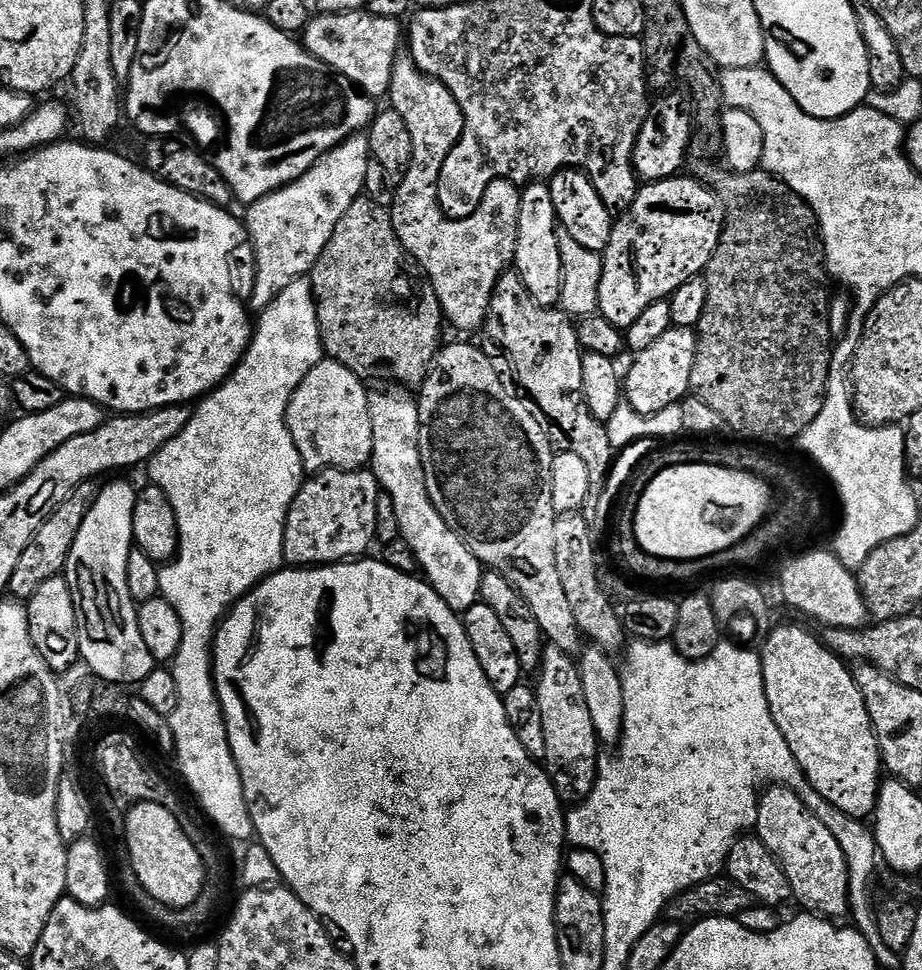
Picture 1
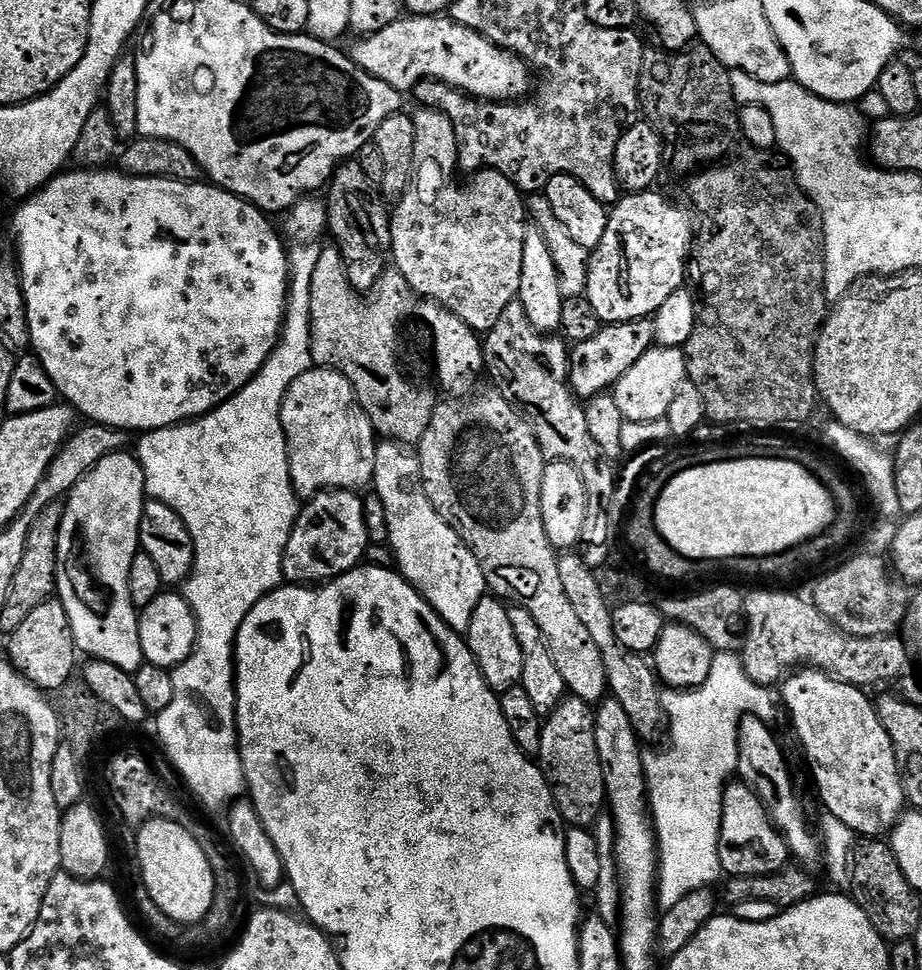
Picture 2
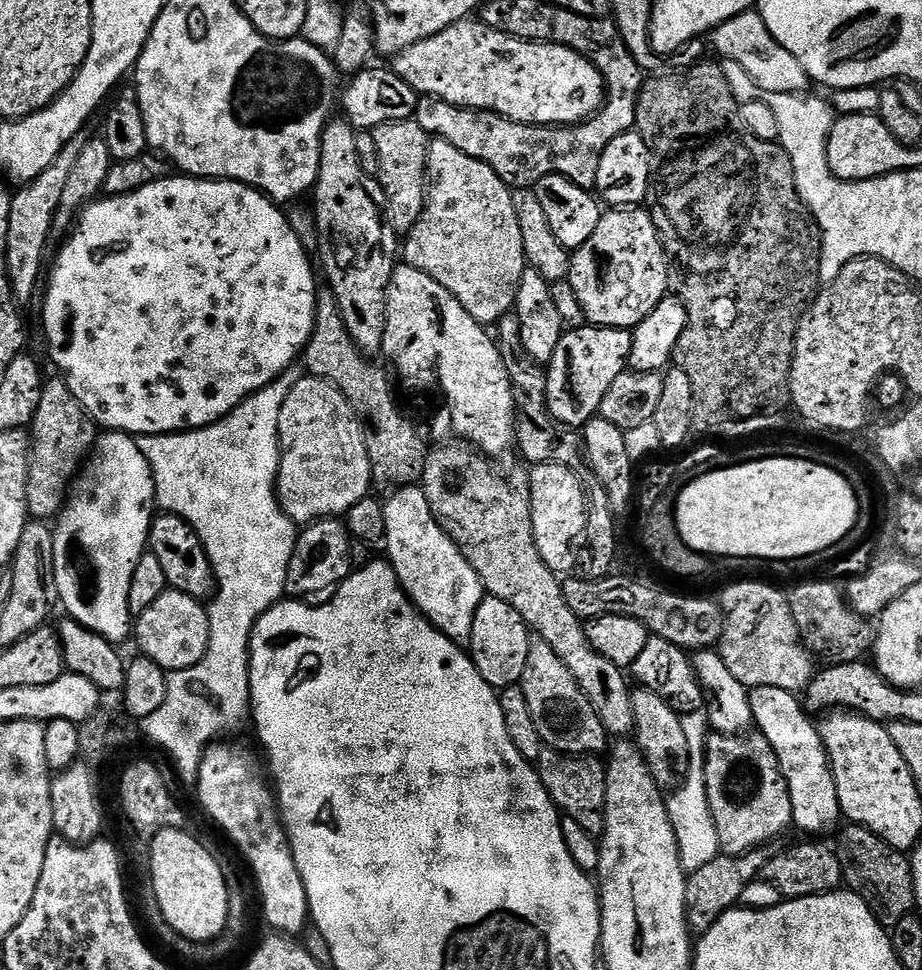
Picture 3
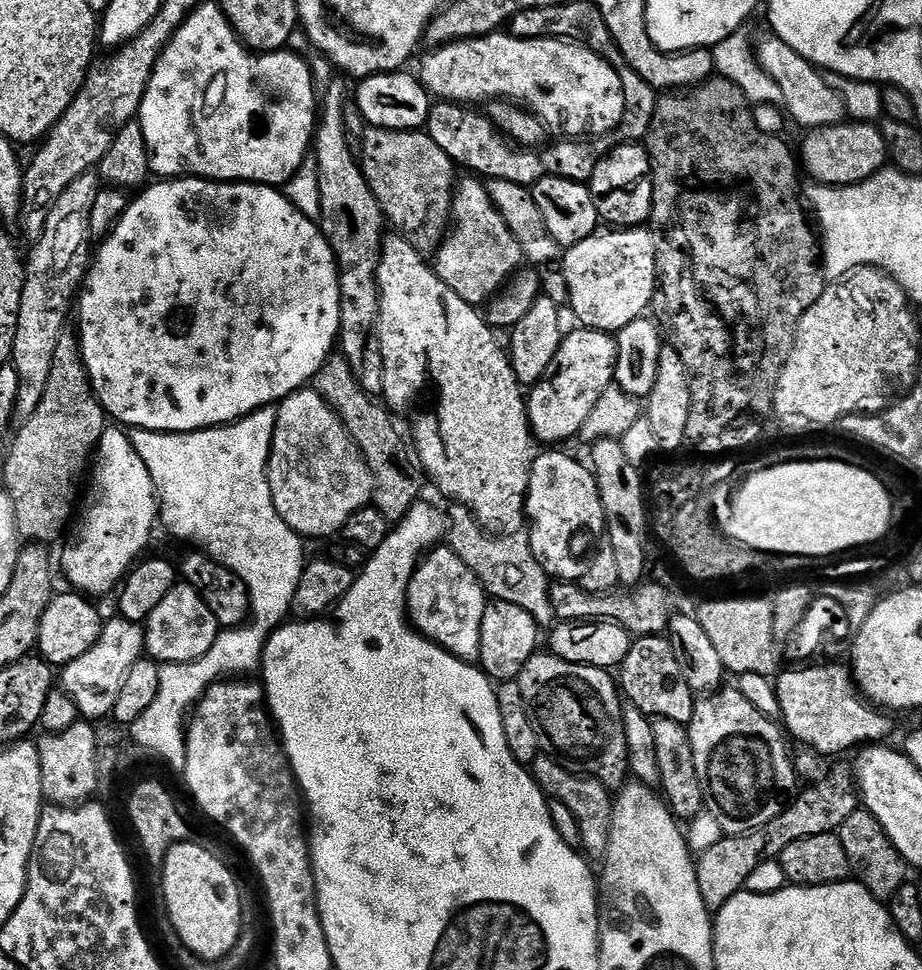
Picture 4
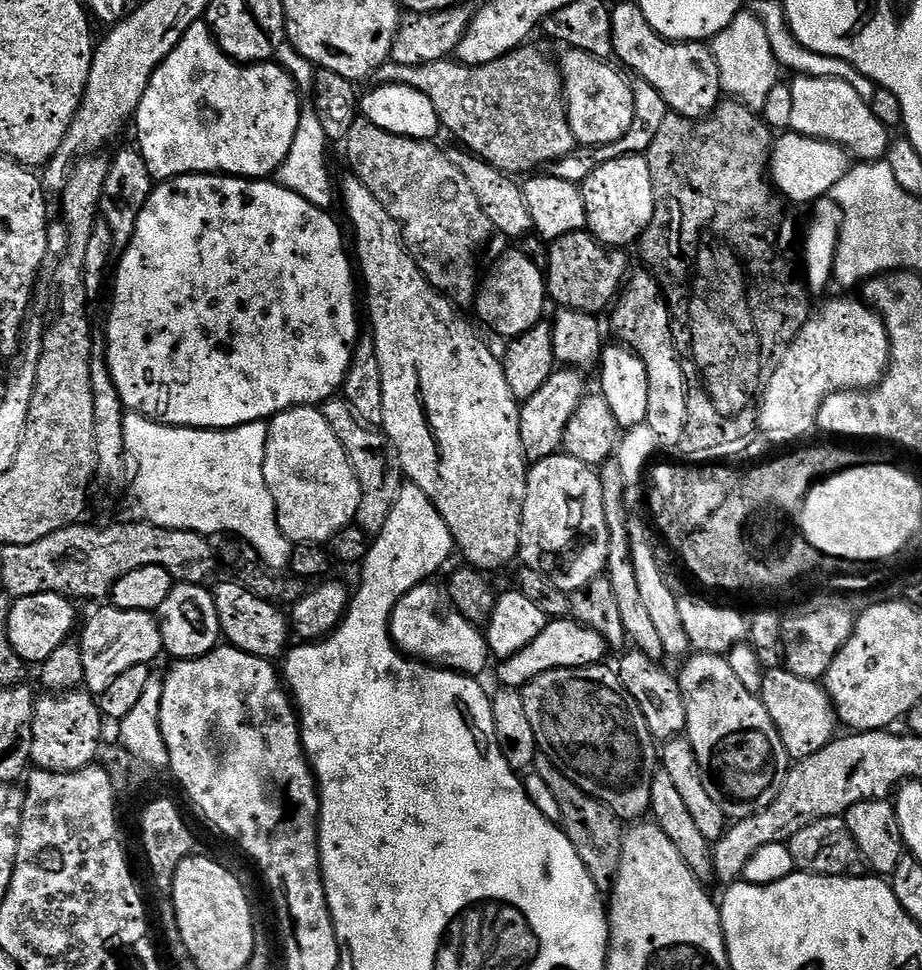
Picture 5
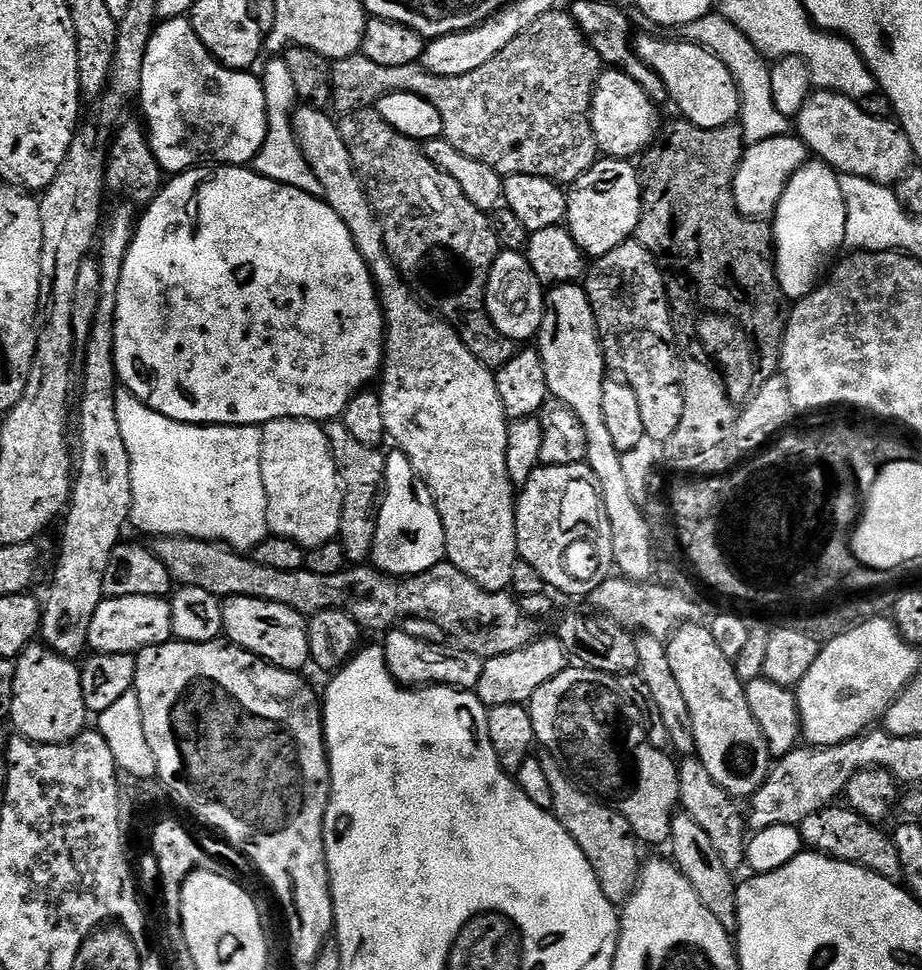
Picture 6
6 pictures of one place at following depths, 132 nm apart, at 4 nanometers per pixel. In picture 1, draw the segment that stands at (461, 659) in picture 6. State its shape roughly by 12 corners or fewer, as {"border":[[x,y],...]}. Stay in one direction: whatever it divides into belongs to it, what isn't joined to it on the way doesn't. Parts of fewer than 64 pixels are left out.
{"border":[[407,387],[368,398],[370,470],[428,585],[462,614],[478,558],[434,510]]}

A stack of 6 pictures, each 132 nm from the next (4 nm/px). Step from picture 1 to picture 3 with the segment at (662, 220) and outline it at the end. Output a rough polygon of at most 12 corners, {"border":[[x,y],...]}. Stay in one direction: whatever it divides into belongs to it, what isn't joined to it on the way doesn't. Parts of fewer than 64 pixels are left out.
{"border":[[605,211],[567,280],[592,326],[631,330],[665,299],[651,211]]}

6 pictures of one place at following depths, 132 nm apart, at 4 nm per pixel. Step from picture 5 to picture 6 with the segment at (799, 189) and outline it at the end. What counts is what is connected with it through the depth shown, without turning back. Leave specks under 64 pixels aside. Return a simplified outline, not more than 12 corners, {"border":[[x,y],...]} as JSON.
{"border":[[799,135],[749,144],[734,178],[743,216],[773,215],[810,153]]}

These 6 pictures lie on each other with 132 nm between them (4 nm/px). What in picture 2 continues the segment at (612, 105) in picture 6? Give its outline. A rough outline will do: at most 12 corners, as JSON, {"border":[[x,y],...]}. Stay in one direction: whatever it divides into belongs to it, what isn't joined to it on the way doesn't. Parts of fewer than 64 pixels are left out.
{"border":[[444,14],[361,36],[357,66],[401,94],[481,102],[533,87],[520,57]]}

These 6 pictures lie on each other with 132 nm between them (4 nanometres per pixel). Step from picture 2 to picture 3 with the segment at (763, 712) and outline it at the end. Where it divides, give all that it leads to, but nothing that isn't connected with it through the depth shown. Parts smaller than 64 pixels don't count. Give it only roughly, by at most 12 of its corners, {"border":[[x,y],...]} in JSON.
{"border":[[703,711],[683,717],[690,770],[667,797],[685,873],[721,855],[704,777]]}

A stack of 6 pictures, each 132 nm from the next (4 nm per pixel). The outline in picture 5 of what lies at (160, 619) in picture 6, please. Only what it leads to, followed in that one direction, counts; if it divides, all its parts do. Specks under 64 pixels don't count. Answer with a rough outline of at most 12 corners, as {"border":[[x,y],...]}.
{"border":[[111,606],[78,637],[83,687],[104,692],[164,652],[153,613]]}

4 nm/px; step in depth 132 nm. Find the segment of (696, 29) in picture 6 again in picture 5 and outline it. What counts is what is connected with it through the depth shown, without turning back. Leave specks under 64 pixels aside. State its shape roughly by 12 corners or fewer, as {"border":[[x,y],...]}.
{"border":[[741,10],[712,37],[721,89],[763,106],[781,79],[766,26]]}

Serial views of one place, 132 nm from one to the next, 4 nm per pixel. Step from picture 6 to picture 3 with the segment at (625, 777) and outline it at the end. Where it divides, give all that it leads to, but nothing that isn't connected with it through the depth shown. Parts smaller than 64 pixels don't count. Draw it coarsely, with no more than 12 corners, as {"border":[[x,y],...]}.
{"border":[[533,635],[519,682],[544,745],[599,757],[608,731]]}

